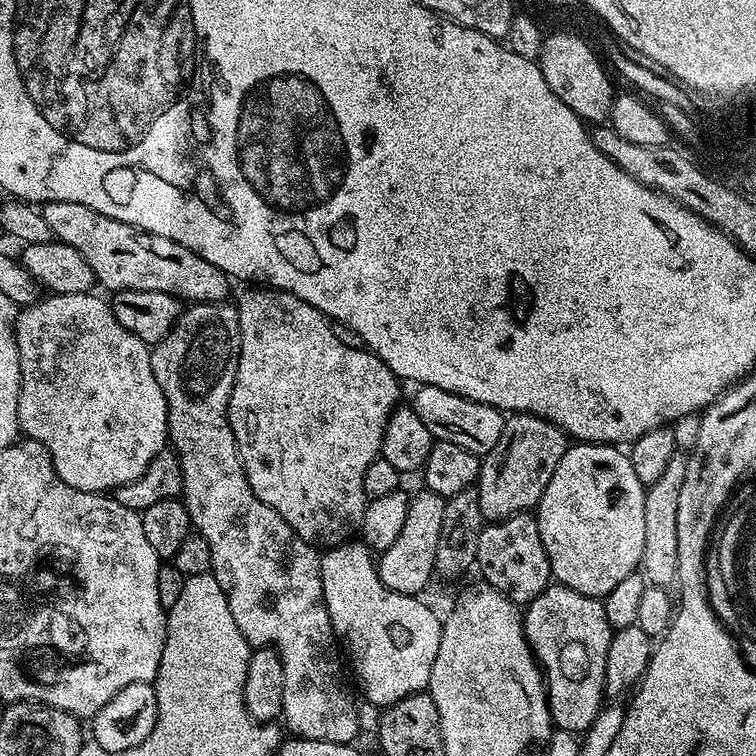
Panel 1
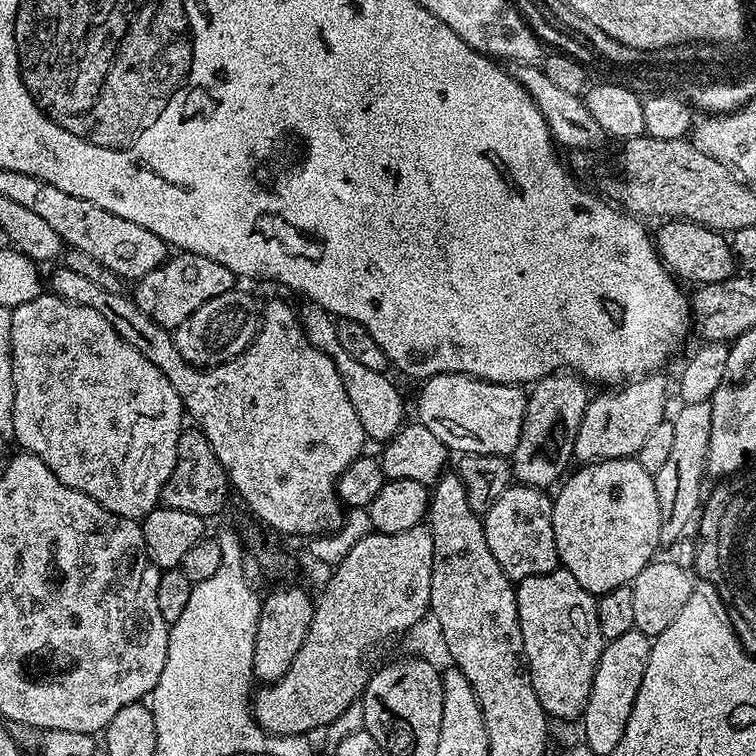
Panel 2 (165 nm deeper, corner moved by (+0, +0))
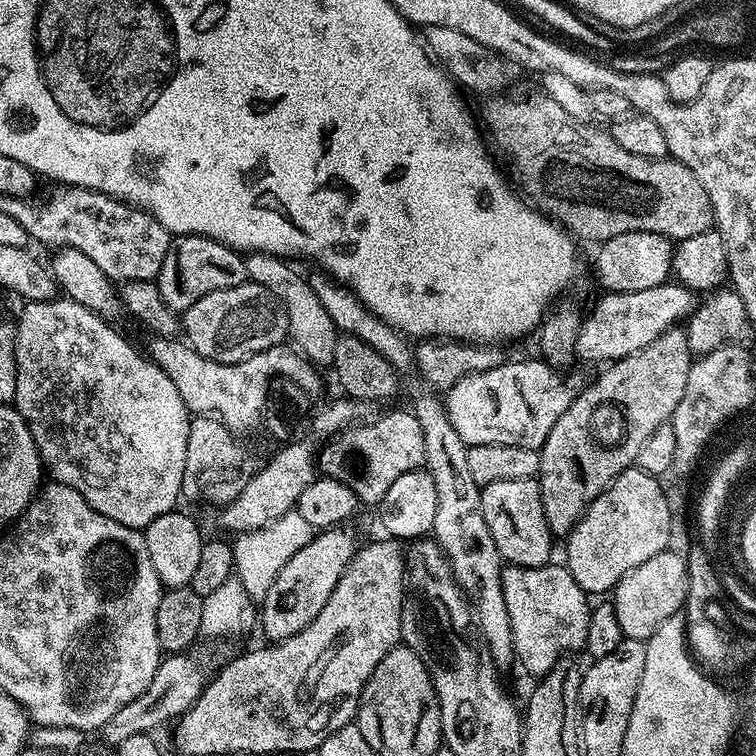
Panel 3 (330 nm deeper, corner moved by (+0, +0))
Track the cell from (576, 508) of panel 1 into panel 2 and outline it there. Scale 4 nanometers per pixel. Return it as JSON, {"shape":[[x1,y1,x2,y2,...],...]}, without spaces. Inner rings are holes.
{"shape":[[634,458,588,462,574,472,554,492,552,501,554,542,562,567,570,574,574,574,582,590,599,598,610,590,631,585,632,579,646,565,651,564,657,555,661,547,658,497,655,494,653,473,642,470,642,466]]}

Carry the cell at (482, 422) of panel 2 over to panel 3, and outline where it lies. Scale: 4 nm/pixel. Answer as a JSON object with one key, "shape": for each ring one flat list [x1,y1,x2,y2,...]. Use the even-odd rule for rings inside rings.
{"shape":[[535,358,536,360,512,360,509,359,503,364,494,366,490,370,482,370,470,374,466,378,462,378,458,382,454,382,454,386,447,389,446,395,443,397,444,408,448,412,450,418,450,426,454,426,454,430,458,430,458,438,462,438,465,444,471,446,473,444,505,444,506,446,526,446,527,448,540,449,546,442,546,438,550,434,550,430,554,430,554,422,558,422,558,418,562,418,562,414,566,414,566,410,571,406,572,400,578,391,577,385,567,384,563,380,561,373,553,368,547,360,543,358]]}

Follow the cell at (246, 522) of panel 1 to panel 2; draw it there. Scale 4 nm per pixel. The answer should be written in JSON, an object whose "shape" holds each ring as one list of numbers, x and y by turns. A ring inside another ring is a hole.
{"shape":[[233,290,218,294,218,298,210,298,206,306,198,306,198,310,194,310,194,314,190,314,182,326,174,329,172,342,187,364,196,368,212,368,216,364,224,364,242,354,242,350,248,348,248,343,256,339,262,312,258,304,256,308,256,300,250,293,240,291]]}

